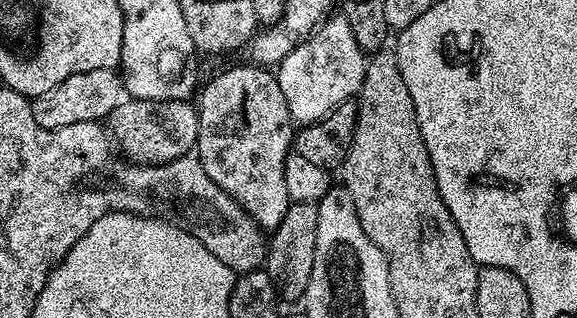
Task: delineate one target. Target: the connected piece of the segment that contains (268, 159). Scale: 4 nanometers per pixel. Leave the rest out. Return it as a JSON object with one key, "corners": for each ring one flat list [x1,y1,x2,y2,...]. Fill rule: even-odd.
{"corners":[[259,63,235,65,219,73,198,94,199,140,197,156,205,167,205,175,213,179,255,220,264,231,273,231,285,219,285,211,292,205,289,187,285,185,287,154,293,149,293,122,285,95,281,95,279,78,270,68]]}

